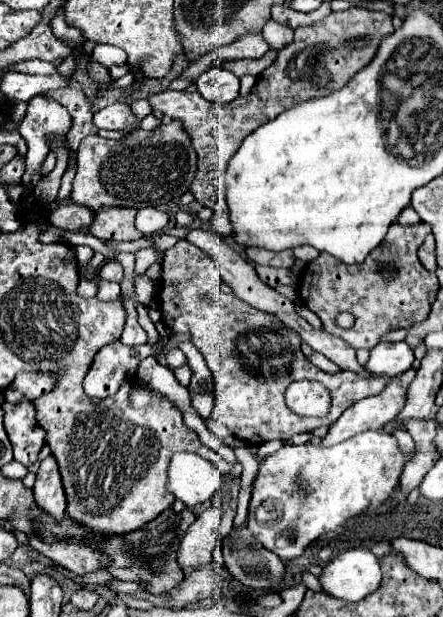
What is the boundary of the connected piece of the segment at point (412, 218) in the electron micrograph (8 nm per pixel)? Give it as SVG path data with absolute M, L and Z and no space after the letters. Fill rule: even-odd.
M403 208L401 210L401 214L399 214L399 218L397 218L397 224L419 224L421 222L421 218L419 218L419 214L417 212L413 212L413 208Z

